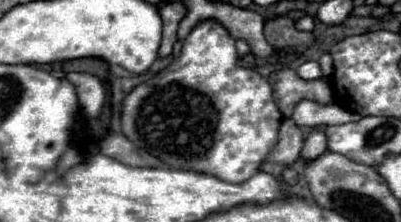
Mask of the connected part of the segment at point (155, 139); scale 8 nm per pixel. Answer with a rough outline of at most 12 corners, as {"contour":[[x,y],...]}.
{"contour":[[197,24],[121,104],[163,166],[241,184],[277,144],[269,82]]}

